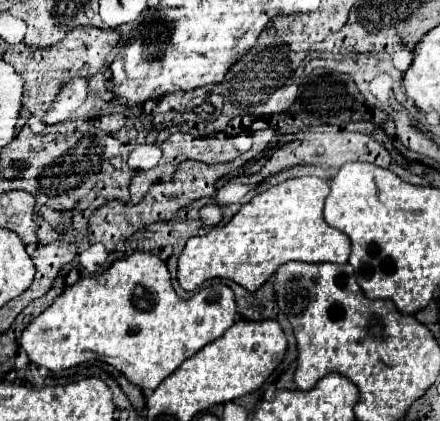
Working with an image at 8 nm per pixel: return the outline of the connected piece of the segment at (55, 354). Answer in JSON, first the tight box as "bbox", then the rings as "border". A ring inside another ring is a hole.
{"bbox":[20,251,236,389],"border":[[[134,251],[124,259],[116,259],[106,271],[90,277],[80,277],[76,285],[66,287],[54,299],[54,303],[24,329],[20,347],[28,353],[30,361],[50,371],[64,371],[86,361],[88,357],[98,355],[102,361],[124,373],[130,383],[142,389],[156,389],[188,357],[200,351],[206,343],[218,339],[234,323],[234,315],[236,303],[230,287],[216,283],[200,289],[190,299],[180,299],[170,285],[166,263],[154,253]]]}

